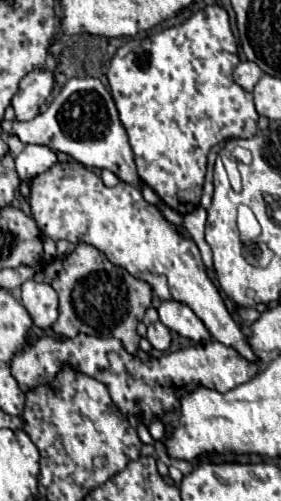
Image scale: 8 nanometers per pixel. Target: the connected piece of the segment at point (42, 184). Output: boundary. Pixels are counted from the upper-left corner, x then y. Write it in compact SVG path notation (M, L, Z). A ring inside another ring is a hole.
M55 162L47 172L31 180L31 214L51 240L69 240L73 244L91 244L113 264L125 268L131 276L145 280L161 300L181 300L201 316L215 340L235 348L247 360L255 360L245 336L225 308L225 302L207 274L197 244L177 226L167 222L157 206L143 200L141 190L127 182L107 188L101 176L79 162Z

